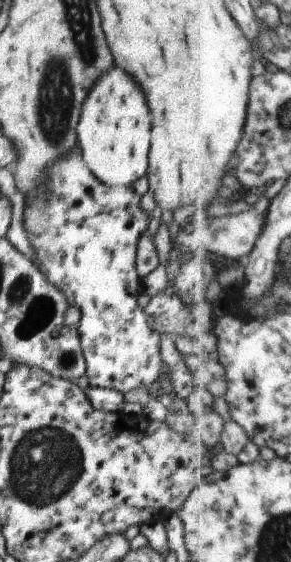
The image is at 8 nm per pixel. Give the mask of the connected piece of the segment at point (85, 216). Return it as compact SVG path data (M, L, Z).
M70 151L64 159L52 163L52 167L48 167L45 175L47 176L47 182L44 182L37 190L34 190L28 199L26 199L26 205L24 205L24 231L28 235L28 239L32 241L32 249L36 253L36 259L38 259L38 269L44 273L46 271L46 277L65 295L69 305L74 305L81 312L81 318L78 322L77 332L81 341L81 348L85 357L86 371L85 375L88 377L89 385L94 387L103 387L109 390L116 390L120 393L126 393L130 389L140 387L144 385L145 388L149 388L154 382L157 382L161 378L161 365L163 359L160 351L160 333L154 331L148 323L146 314L138 306L138 296L140 293L141 279L136 272L136 247L138 247L138 241L140 237L146 231L148 227L148 221L150 221L149 214L147 214L140 206L141 196L136 194L133 186L109 186L102 183L91 171L82 157L76 153L76 151Z

